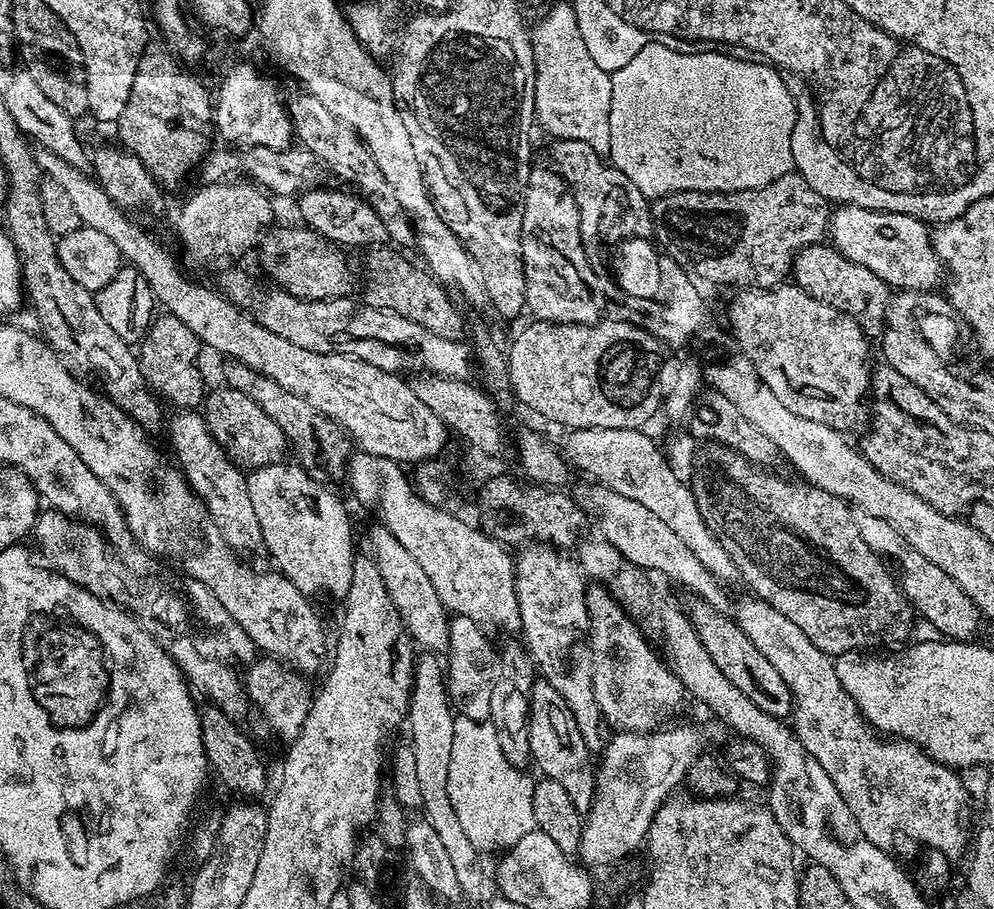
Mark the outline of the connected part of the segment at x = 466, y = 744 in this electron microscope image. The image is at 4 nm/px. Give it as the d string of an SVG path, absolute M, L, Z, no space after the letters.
M460 718L455 721L453 750L450 753L450 766L448 790L450 802L453 803L454 813L458 816L459 825L462 826L466 838L473 843L481 853L503 853L514 846L518 838L530 832L537 831L533 811L533 777L528 777L526 771L516 767L507 760L499 745L499 734L491 722Z

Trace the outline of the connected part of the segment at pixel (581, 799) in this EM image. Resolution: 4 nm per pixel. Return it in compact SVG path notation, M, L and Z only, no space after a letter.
M543 678L535 681L530 694L527 732L531 763L536 763L545 777L558 782L578 811L586 814L596 794L597 769L594 767L594 754L583 741L565 698Z

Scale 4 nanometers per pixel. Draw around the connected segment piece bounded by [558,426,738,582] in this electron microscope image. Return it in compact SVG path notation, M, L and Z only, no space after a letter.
M577 426L563 433L564 441L559 441L558 447L564 459L575 471L577 468L588 476L594 476L593 479L599 485L642 502L655 517L662 518L662 521L666 522L666 525L670 526L670 529L674 530L674 533L682 538L682 542L694 552L694 556L702 562L706 570L719 581L737 579L734 558L706 526L691 487L674 478L674 473L670 471L664 457L663 447L659 443L655 444L646 433L644 428Z

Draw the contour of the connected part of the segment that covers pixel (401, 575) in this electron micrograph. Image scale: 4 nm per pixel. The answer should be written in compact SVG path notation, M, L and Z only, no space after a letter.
M376 522L376 525L369 530L366 552L378 566L378 574L382 574L382 586L386 586L386 594L390 594L398 610L404 631L419 647L421 644L421 649L429 653L443 653L448 646L450 613L444 607L442 598L438 598L438 590L434 590L430 578L426 578L422 566L414 562L414 554L410 554L410 550L406 550L406 546L402 546L402 542L394 538L392 531L383 522Z

